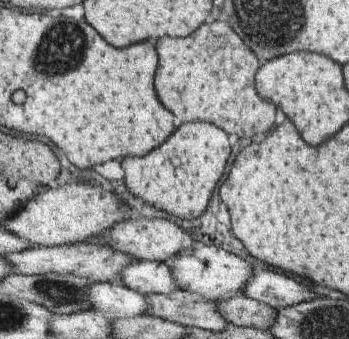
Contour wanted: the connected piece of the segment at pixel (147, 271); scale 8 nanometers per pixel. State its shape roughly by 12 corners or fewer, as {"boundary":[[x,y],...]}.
{"boundary":[[136,260],[120,283],[143,294],[180,290],[172,267]]}

